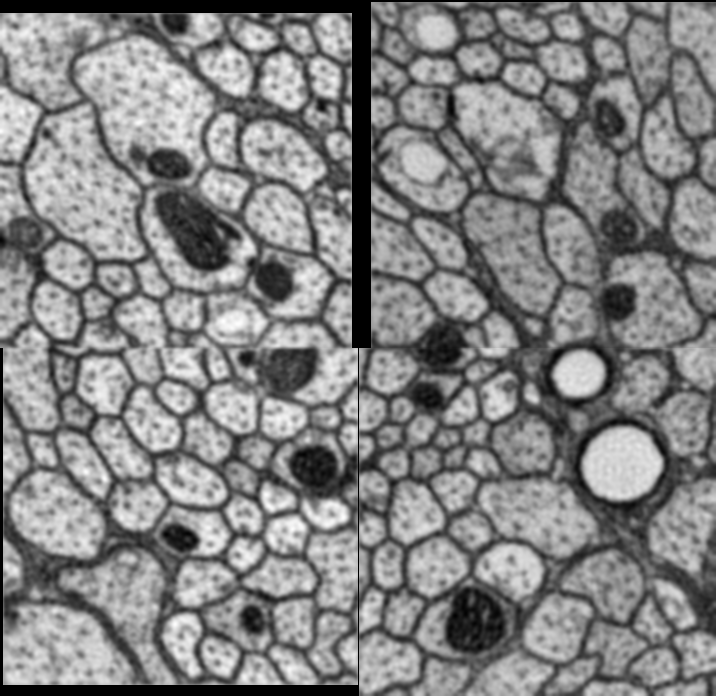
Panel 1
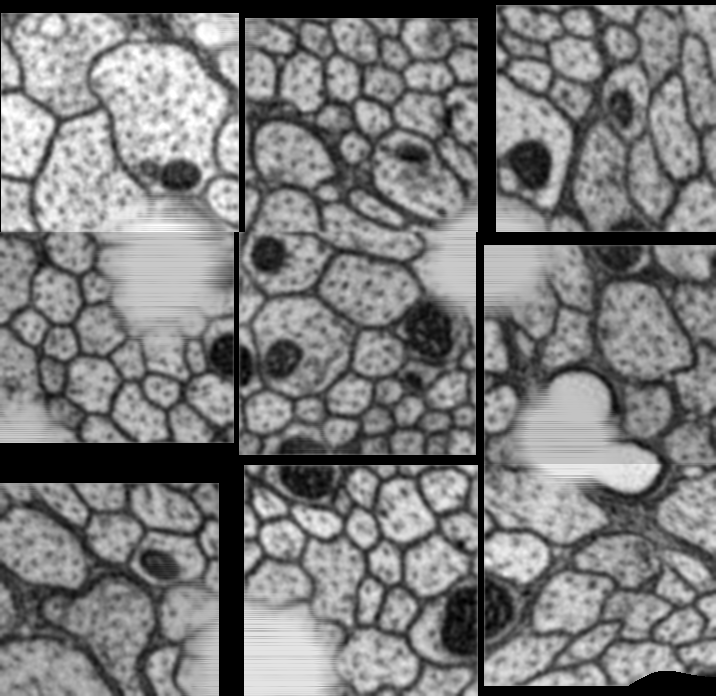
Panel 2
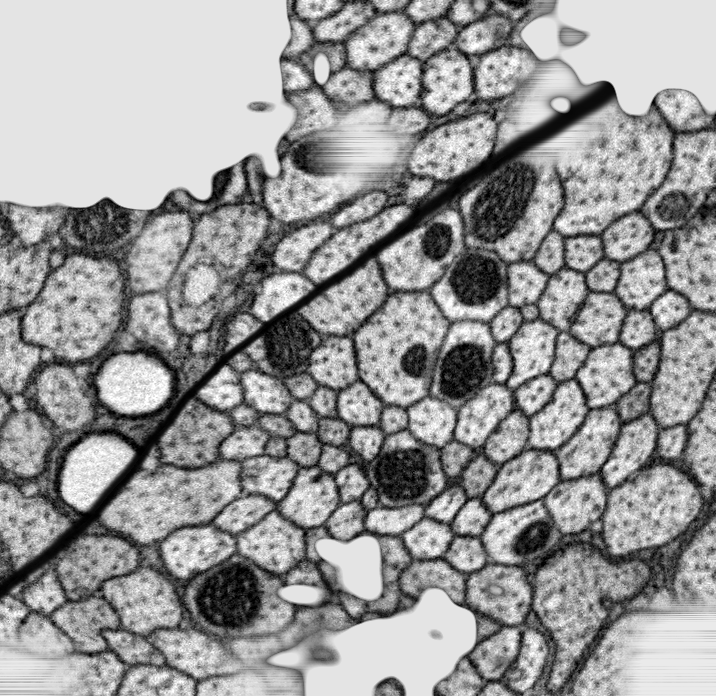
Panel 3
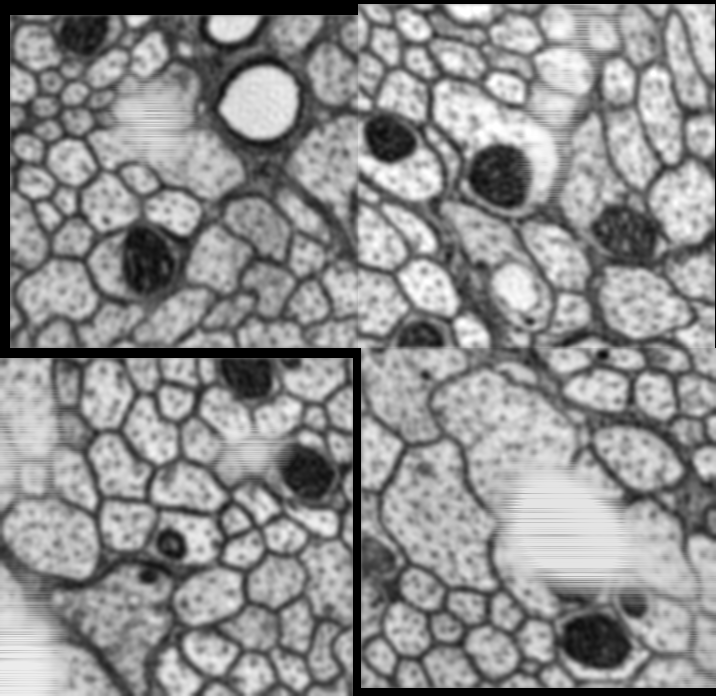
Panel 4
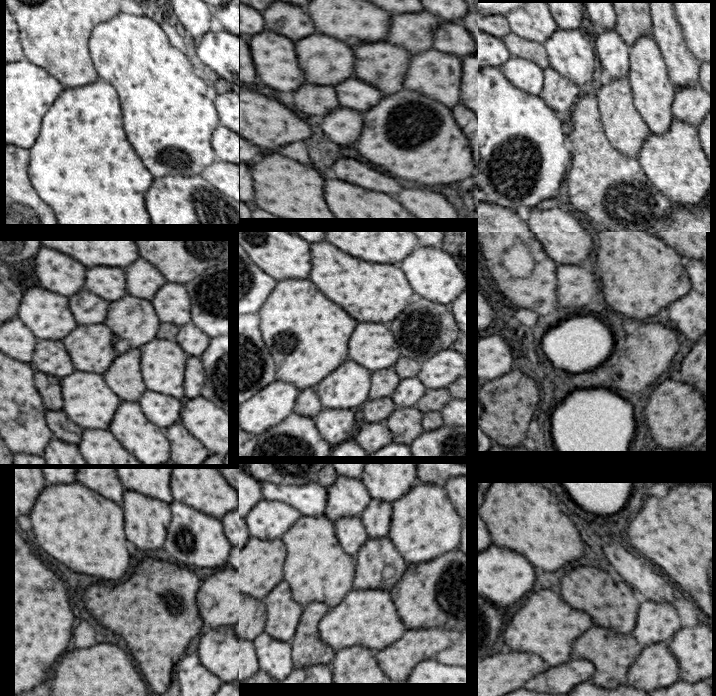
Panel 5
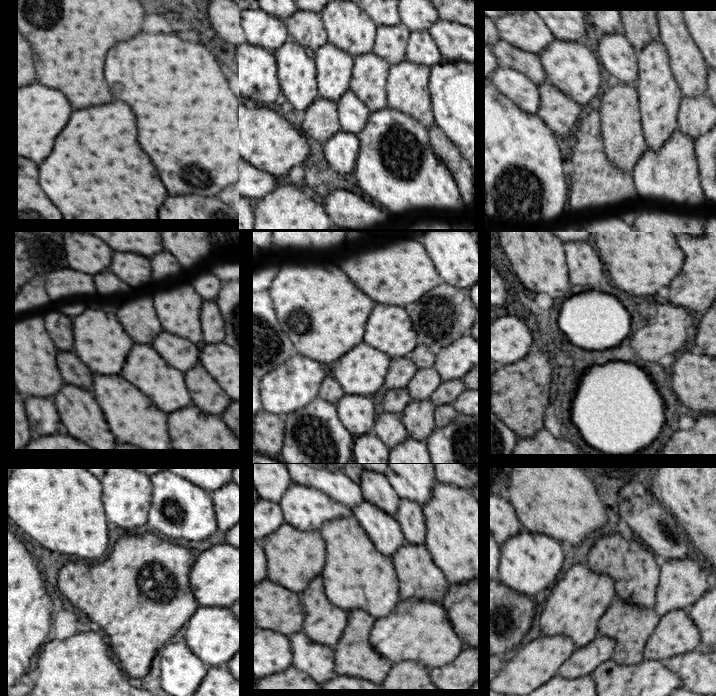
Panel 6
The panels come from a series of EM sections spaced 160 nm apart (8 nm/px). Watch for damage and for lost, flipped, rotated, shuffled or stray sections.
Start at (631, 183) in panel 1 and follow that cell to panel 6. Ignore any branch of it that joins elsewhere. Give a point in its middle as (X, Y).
(621, 133)

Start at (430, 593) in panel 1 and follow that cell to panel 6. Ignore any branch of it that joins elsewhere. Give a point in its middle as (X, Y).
(458, 537)

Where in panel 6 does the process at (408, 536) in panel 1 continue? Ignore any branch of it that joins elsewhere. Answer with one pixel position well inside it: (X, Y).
(409, 472)

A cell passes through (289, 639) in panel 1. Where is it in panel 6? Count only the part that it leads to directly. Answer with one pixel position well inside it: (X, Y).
(325, 621)

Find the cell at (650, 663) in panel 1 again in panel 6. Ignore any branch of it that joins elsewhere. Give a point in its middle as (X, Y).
(674, 634)

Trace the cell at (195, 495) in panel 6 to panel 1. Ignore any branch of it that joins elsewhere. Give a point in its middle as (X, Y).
(183, 533)

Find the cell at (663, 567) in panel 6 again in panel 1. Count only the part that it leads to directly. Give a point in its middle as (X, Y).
(648, 621)

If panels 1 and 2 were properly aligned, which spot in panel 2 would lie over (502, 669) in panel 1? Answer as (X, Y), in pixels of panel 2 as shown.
(507, 656)

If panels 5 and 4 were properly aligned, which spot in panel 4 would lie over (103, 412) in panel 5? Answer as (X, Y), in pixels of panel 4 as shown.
(114, 407)

